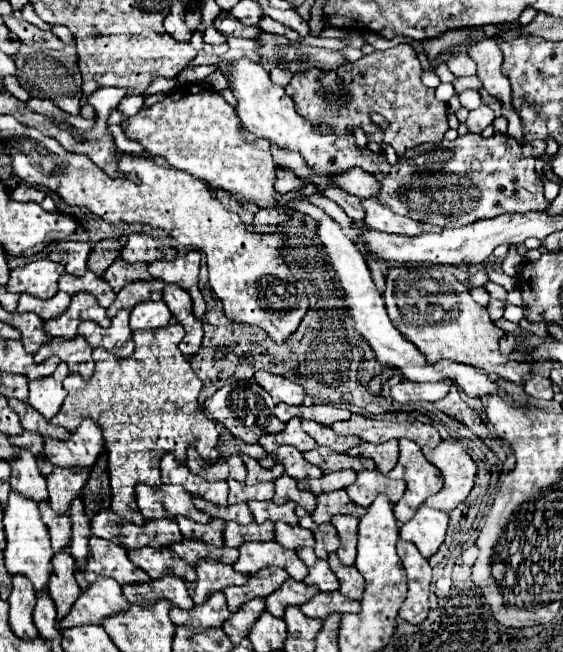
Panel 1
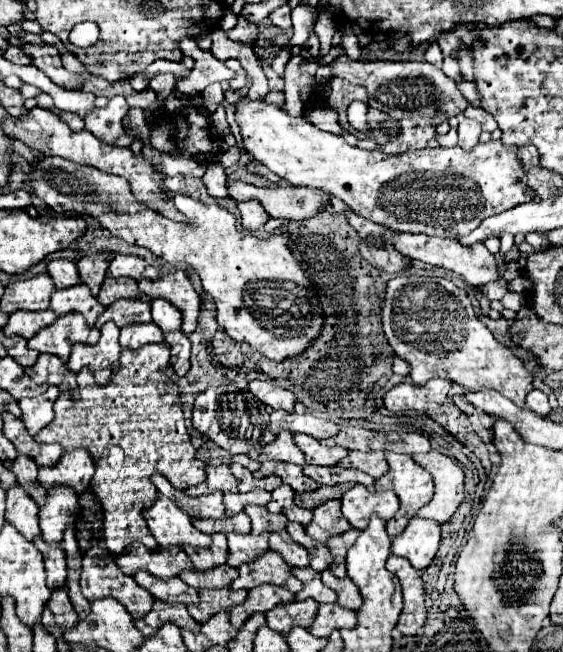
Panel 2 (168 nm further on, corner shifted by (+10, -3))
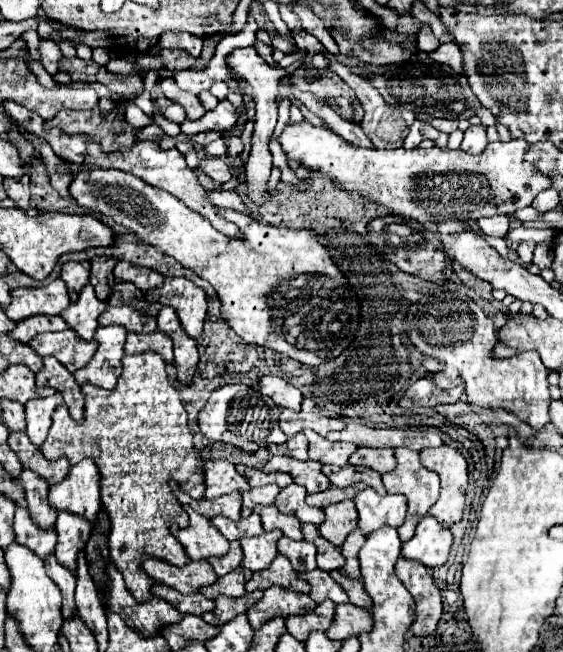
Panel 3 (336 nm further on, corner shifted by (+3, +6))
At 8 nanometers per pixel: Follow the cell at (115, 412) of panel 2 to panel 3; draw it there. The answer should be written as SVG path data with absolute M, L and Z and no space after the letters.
M140 352L132 356L122 358L122 374L118 378L118 386L114 390L104 390L94 384L84 384L82 392L86 396L84 406L84 420L76 422L66 404L58 406L52 416L52 428L48 432L46 442L42 444L42 454L48 460L56 460L58 456L66 456L70 464L80 462L82 458L94 458L98 470L100 470L100 494L102 504L110 516L112 522L112 552L110 558L116 562L118 570L122 572L128 590L134 594L134 598L140 598L140 602L148 600L152 596L152 578L140 570L140 558L150 554L154 558L164 558L166 562L172 562L176 566L184 564L188 556L184 554L184 548L180 542L172 536L168 526L176 522L178 526L188 524L188 516L184 514L180 502L176 500L174 492L170 490L168 482L174 478L180 488L190 494L192 498L204 496L204 468L200 466L198 450L192 442L192 432L188 428L188 418L184 404L180 400L178 390L172 386L166 374L166 362L156 352Z

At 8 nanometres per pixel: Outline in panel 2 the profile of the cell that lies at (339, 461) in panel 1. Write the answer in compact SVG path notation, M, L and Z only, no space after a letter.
M303 465L307 477L317 481L319 485L339 485L339 483L361 483L369 491L373 491L373 479L357 469L343 469L343 467L317 467L317 465Z

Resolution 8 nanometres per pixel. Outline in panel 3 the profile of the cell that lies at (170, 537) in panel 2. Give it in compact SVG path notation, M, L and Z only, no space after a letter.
M184 506L190 516L190 524L186 528L170 528L170 532L180 540L190 560L204 560L210 556L226 554L228 540L210 524L208 518L196 514L190 506Z

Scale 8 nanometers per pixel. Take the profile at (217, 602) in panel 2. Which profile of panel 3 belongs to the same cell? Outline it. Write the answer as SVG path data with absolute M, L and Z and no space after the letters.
M262 590L246 592L246 594L244 594L244 596L240 596L240 598L218 596L218 598L214 600L216 608L214 608L212 612L202 614L202 618L204 618L208 624L222 626L224 622L232 620L236 614L244 614L244 612L248 610L248 606L252 606L252 602L258 602L258 600L260 600L260 594L262 594Z

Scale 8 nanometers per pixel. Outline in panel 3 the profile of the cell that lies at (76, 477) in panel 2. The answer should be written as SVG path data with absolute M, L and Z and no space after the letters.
M84 458L70 466L68 476L50 486L50 506L56 510L74 510L74 514L84 514L94 522L100 510L100 474L92 458Z

